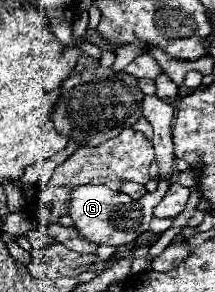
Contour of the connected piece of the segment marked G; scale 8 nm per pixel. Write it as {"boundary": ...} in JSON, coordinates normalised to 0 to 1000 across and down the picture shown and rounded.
{"boundary":[[[749,616],[730,651],[712,664],[674,664],[647,685],[619,685],[609,671],[572,658],[526,658],[498,637],[358,637],[321,664],[321,747],[349,760],[349,781],[386,815],[414,815],[442,836],[516,836],[516,842],[591,842],[619,822],[637,822],[656,801],[693,788],[693,760],[712,747],[712,712],[749,692],[795,623]]]}

